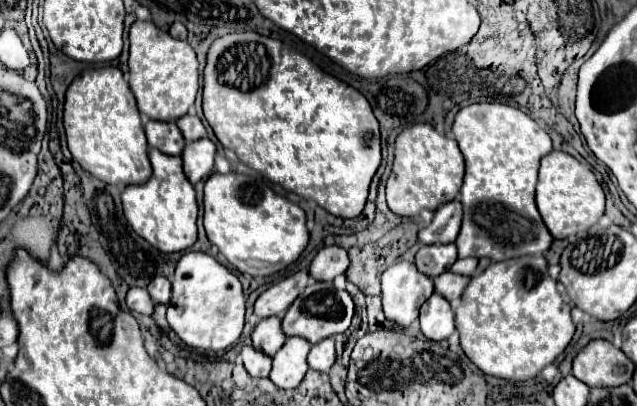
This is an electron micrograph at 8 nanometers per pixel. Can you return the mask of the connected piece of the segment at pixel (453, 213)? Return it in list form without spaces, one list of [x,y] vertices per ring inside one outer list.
[[[454,199],[450,203],[444,203],[440,209],[436,209],[432,223],[418,231],[418,239],[424,245],[450,243],[458,237],[460,225],[462,225],[462,203]]]

